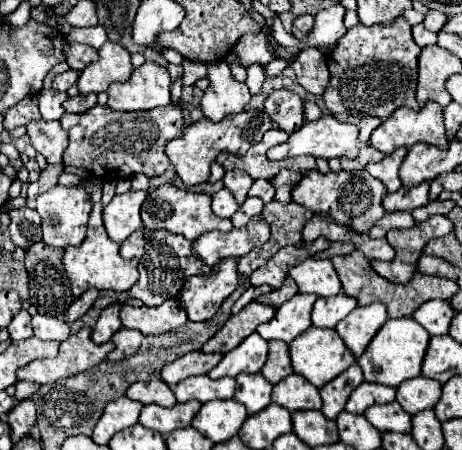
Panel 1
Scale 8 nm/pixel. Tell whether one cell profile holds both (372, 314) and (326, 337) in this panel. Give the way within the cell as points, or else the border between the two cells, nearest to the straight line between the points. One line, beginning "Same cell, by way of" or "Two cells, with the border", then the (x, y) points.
Two cells, with the border (336, 329), (336, 332), (340, 335), (340, 338), (344, 340), (345, 345), (348, 346), (348, 348), (352, 351), (353, 357), (355, 357), (356, 359)

